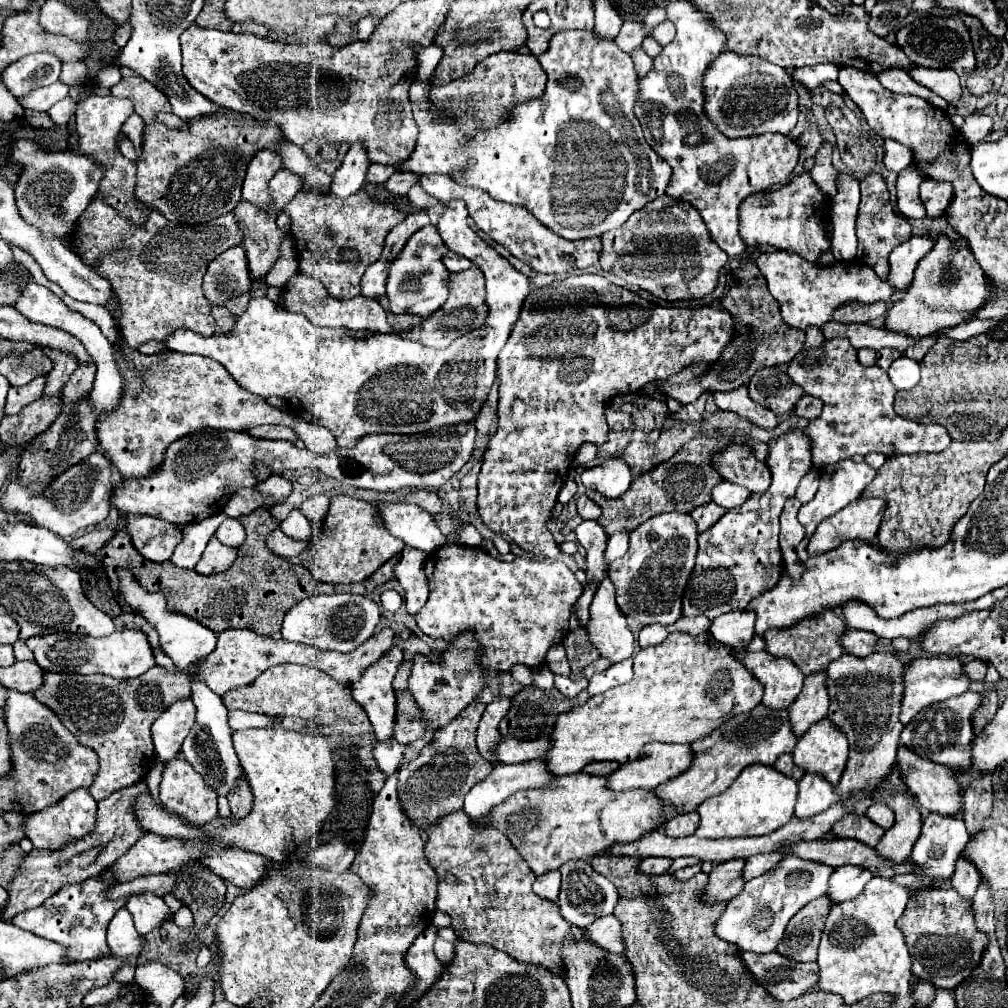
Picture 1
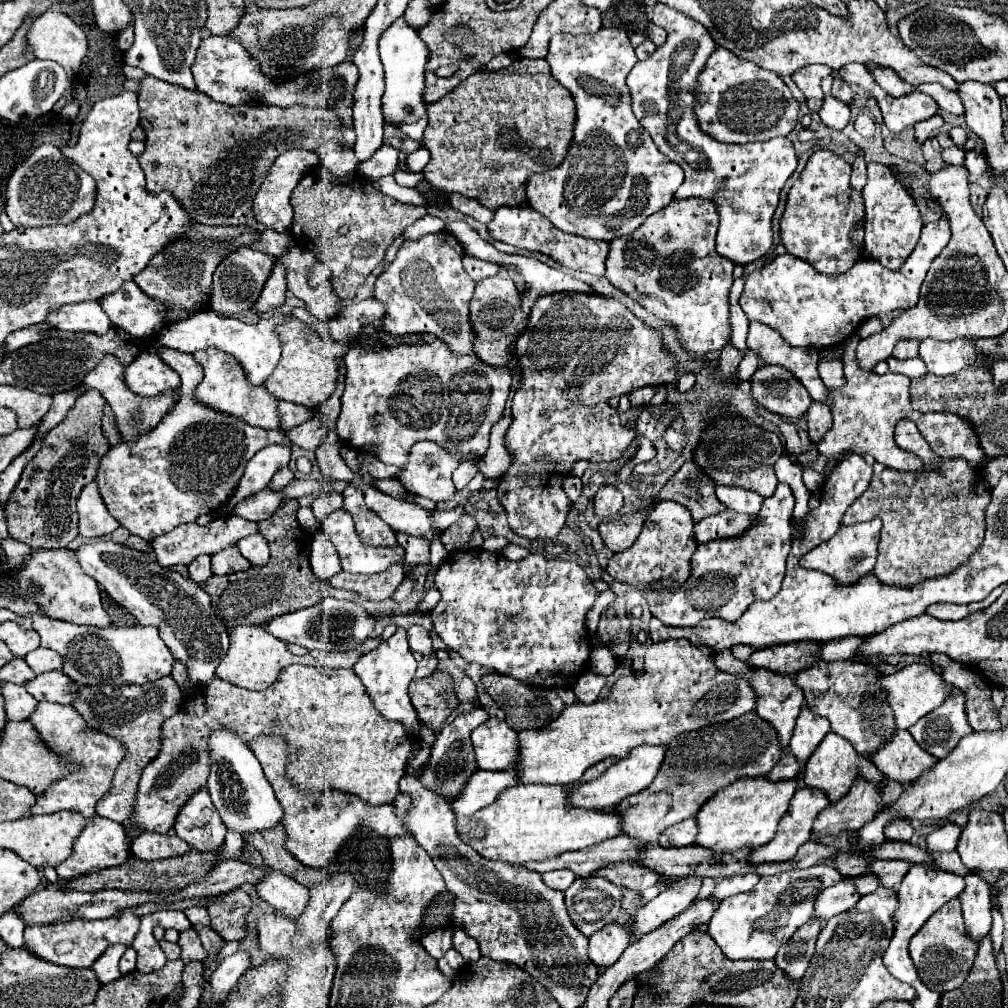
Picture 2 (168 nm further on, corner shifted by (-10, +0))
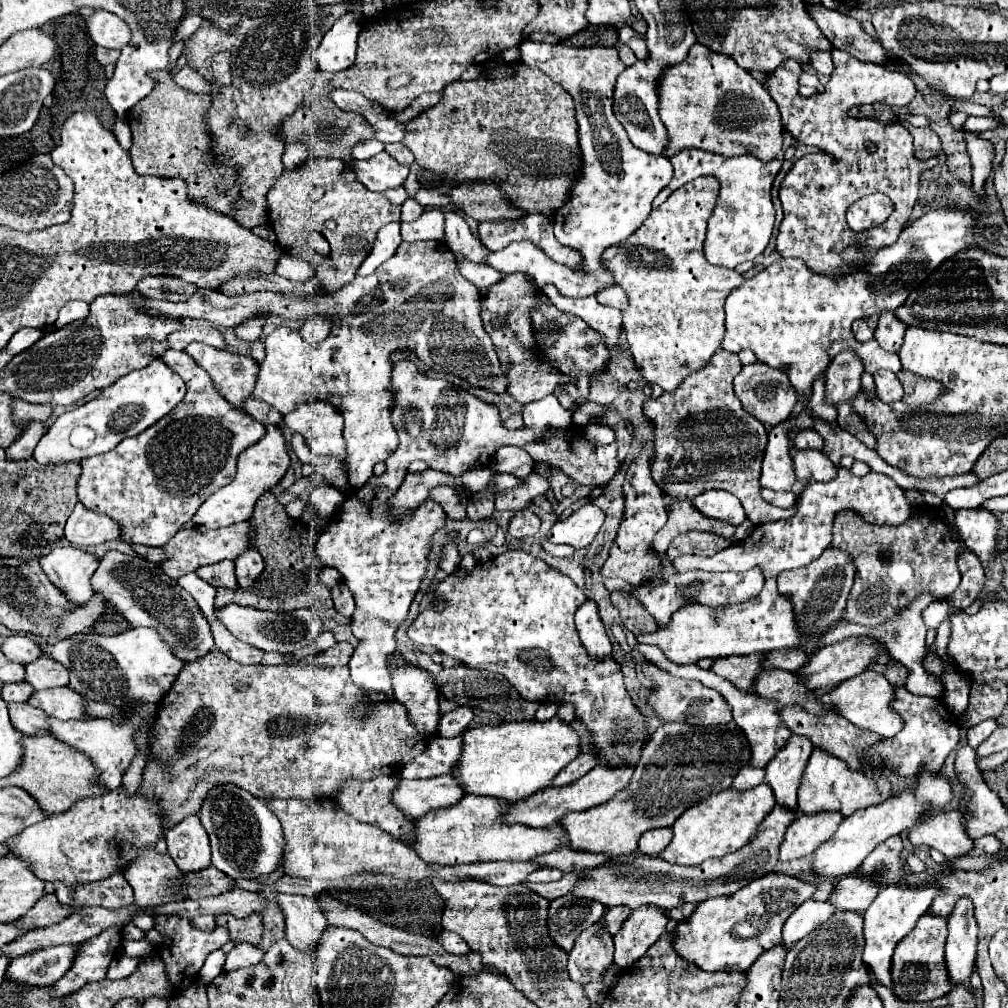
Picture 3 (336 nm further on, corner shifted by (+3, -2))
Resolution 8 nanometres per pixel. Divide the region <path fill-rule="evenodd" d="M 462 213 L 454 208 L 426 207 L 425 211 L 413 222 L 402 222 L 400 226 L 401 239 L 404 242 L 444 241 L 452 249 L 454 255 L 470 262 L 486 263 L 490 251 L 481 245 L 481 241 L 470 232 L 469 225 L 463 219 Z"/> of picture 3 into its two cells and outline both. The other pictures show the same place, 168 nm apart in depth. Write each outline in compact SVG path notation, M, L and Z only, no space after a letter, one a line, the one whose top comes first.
M426 207L425 211L413 222L402 222L401 239L404 242L444 241L444 210Z
M454 208L444 210L444 242L454 255L470 262L486 263L490 251L470 232L462 213Z

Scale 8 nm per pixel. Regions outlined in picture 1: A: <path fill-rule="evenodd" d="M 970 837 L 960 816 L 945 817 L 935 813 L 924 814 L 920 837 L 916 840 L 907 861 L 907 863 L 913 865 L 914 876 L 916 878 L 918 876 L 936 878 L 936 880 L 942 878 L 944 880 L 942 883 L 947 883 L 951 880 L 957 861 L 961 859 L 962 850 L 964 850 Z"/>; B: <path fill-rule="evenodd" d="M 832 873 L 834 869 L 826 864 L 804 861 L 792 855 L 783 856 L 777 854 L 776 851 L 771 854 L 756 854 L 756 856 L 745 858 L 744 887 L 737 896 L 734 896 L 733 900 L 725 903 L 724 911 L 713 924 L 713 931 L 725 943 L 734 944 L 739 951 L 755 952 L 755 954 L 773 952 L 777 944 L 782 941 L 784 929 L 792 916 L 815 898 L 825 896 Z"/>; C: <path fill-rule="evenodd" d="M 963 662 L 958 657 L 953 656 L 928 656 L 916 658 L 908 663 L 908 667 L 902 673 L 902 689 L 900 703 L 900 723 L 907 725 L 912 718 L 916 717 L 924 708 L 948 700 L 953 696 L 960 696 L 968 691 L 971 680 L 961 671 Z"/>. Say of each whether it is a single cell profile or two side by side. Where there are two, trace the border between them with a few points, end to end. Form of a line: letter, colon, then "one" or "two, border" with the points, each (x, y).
A: one
B: two, border (783, 856), (764, 873), (745, 881)
C: one

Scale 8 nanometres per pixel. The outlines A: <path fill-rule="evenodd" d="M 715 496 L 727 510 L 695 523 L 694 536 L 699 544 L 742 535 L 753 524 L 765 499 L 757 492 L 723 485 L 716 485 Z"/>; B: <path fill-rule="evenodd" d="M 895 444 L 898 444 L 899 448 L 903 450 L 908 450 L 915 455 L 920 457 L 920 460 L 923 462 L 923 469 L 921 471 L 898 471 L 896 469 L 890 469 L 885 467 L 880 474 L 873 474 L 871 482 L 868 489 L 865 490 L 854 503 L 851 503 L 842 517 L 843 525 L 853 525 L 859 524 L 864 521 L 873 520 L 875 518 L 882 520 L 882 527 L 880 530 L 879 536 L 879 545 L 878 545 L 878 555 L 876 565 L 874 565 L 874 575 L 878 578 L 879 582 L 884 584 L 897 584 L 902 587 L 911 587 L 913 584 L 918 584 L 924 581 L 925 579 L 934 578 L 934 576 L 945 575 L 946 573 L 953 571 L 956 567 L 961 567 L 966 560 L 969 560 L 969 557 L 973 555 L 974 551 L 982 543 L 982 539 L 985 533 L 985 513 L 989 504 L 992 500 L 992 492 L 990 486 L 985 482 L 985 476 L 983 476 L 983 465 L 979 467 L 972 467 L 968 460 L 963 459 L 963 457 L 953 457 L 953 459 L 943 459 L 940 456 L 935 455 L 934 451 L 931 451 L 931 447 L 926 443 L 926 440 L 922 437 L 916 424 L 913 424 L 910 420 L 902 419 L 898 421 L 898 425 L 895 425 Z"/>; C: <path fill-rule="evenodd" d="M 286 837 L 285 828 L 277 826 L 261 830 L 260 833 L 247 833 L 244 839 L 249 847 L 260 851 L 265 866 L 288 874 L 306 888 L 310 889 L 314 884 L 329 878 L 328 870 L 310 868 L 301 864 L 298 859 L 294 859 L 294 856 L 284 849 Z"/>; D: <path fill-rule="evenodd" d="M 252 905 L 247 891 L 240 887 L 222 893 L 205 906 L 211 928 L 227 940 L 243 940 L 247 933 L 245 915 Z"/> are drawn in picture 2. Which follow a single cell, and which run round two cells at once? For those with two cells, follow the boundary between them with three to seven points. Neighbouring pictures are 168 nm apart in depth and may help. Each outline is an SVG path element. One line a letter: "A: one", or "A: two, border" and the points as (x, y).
A: two, border (727, 509), (734, 509), (741, 513), (754, 515)
B: one
C: one
D: one

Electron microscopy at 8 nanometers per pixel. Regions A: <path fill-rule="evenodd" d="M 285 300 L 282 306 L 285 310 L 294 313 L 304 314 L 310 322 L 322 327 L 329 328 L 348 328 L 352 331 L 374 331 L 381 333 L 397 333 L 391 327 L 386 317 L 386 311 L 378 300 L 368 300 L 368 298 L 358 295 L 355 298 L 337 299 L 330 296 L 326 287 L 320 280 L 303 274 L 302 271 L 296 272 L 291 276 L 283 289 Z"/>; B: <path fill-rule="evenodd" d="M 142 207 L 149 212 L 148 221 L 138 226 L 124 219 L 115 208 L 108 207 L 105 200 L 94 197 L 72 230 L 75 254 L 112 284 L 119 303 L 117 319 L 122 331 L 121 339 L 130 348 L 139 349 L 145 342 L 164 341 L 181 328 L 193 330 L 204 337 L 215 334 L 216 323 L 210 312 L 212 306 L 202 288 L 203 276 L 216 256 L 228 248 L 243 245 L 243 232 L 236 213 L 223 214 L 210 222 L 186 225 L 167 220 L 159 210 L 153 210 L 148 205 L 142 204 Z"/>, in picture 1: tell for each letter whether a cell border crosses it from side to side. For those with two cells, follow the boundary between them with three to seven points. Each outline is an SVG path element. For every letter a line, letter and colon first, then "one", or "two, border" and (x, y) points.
A: one
B: one

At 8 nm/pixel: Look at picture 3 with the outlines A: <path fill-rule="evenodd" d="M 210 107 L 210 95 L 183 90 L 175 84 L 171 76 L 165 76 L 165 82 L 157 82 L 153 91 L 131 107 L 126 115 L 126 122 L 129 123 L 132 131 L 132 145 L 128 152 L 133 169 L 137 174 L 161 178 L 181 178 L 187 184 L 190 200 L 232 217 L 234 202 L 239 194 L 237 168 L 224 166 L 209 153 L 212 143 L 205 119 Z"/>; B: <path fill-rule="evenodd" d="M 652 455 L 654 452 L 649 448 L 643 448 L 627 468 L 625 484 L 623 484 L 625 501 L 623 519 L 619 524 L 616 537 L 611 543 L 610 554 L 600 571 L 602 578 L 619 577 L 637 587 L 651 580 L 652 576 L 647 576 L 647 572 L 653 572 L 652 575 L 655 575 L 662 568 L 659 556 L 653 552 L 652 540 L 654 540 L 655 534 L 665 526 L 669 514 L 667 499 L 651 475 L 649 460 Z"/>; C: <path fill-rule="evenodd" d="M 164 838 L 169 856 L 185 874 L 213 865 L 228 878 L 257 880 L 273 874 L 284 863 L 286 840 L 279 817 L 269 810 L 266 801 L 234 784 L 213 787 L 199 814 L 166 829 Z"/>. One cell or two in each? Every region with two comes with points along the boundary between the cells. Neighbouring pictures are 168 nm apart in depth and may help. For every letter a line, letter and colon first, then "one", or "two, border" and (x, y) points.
A: one
B: one
C: two, border (198, 814), (199, 821), (209, 840), (212, 864)

